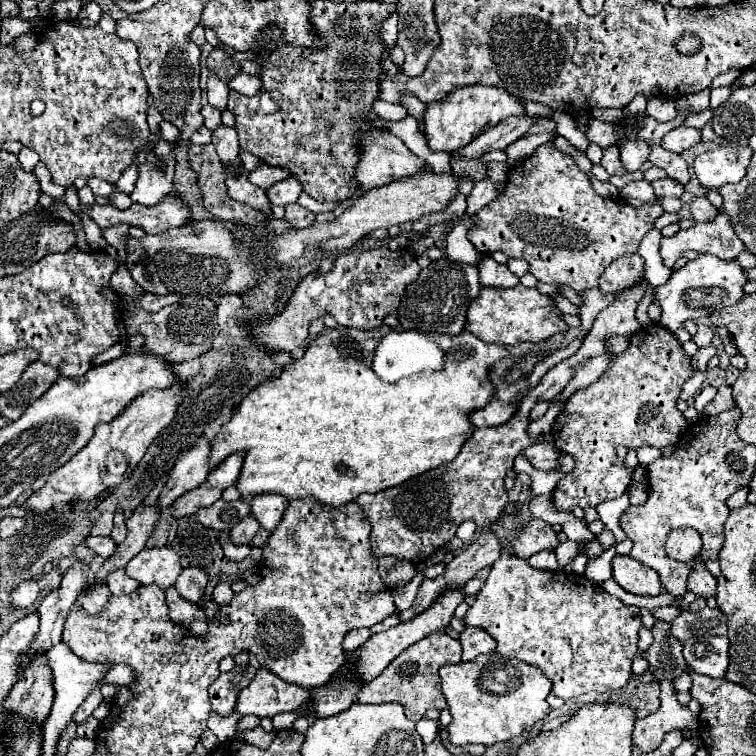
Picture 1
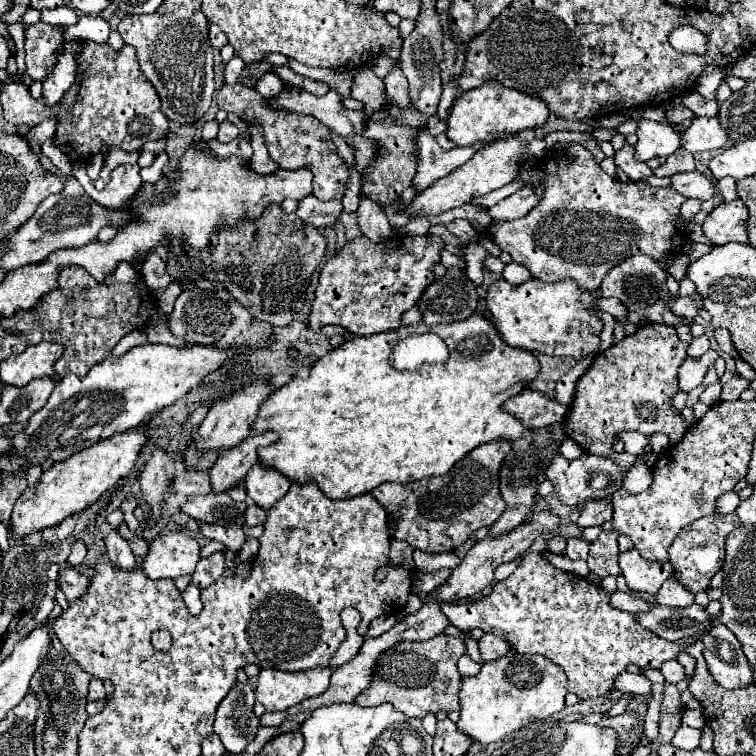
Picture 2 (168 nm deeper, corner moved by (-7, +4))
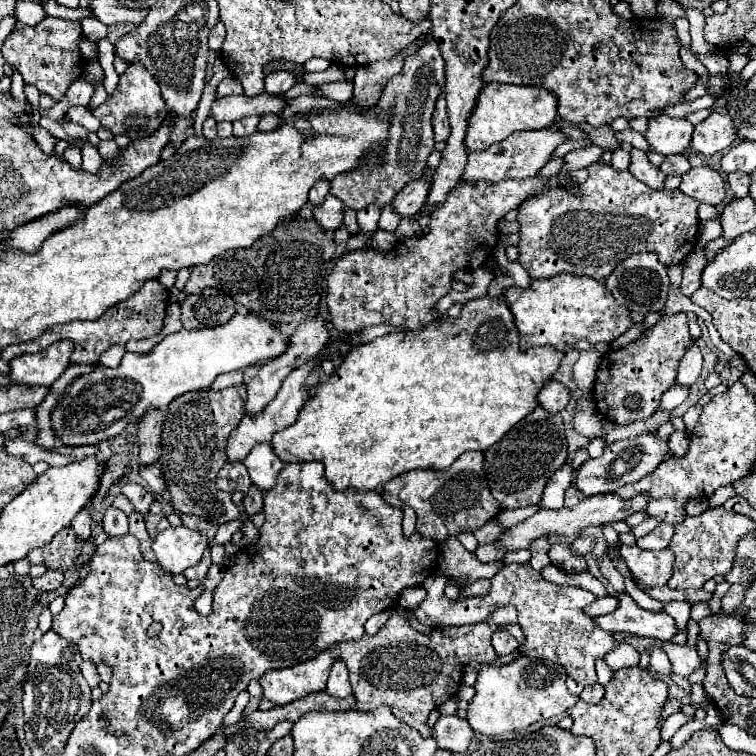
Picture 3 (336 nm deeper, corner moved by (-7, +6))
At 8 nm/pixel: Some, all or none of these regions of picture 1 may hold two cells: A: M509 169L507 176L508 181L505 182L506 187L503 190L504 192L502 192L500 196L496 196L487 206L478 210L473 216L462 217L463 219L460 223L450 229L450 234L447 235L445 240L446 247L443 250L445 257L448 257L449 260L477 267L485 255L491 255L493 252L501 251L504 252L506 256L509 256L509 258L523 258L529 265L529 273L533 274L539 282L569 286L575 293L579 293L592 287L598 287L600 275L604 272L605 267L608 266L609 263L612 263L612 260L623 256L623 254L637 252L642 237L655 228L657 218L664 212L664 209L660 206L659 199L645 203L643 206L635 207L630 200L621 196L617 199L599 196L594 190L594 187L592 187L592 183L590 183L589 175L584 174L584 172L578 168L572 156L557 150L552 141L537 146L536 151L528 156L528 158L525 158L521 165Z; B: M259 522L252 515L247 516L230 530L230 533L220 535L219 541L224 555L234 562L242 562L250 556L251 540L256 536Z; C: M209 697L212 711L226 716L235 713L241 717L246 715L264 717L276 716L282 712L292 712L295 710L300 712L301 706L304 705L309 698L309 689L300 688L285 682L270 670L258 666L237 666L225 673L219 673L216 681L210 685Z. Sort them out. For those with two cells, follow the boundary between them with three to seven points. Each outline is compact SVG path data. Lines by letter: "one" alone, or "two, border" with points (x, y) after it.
A: two, border (471, 216), (472, 223), (466, 231), (466, 236), (483, 256)
B: two, border (229, 533), (228, 538), (234, 543), (249, 543)
C: two, border (259, 668), (251, 680), (236, 695), (232, 706), (233, 712)

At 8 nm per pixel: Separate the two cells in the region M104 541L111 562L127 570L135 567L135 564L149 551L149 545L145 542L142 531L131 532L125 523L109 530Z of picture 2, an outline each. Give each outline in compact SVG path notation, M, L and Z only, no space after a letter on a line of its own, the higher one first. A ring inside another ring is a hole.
M124 523L118 527L118 532L127 539L127 543L129 543L129 547L131 551L133 551L133 555L136 557L137 561L145 557L145 554L149 551L149 545L145 542L141 530L131 532L129 527Z
M113 528L107 532L107 536L104 537L106 553L111 559L111 562L115 563L123 569L131 570L138 562L133 555L133 551L127 543L121 533L118 532L118 528Z

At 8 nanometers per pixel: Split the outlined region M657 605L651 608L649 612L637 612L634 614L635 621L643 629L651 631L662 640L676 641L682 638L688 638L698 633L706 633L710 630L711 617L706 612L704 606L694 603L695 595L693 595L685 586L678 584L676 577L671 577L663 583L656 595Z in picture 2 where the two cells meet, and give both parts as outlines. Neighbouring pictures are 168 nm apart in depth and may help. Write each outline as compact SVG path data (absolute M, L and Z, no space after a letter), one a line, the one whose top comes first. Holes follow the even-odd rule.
M671 577L663 583L656 595L657 604L669 606L670 608L685 607L694 603L693 595L685 586L678 584L676 577Z
M696 603L680 608L657 604L649 612L637 612L635 621L662 640L676 641L710 630L710 614Z

